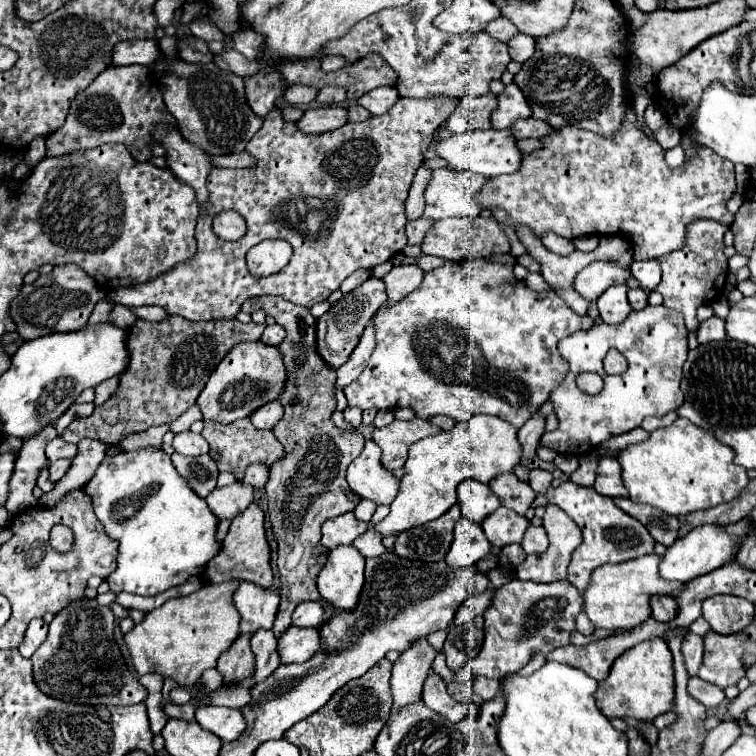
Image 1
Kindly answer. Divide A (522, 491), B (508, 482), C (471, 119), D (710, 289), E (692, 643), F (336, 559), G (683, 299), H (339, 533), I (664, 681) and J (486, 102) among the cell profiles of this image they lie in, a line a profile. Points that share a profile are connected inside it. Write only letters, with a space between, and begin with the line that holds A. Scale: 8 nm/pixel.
A B
C J
D G
E
F
H
I

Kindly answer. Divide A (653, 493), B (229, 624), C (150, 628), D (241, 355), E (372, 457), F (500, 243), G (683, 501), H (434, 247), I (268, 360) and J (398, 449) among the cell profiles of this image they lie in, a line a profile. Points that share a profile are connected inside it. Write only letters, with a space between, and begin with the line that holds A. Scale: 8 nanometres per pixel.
A G
B C
D I
E
F H
J

